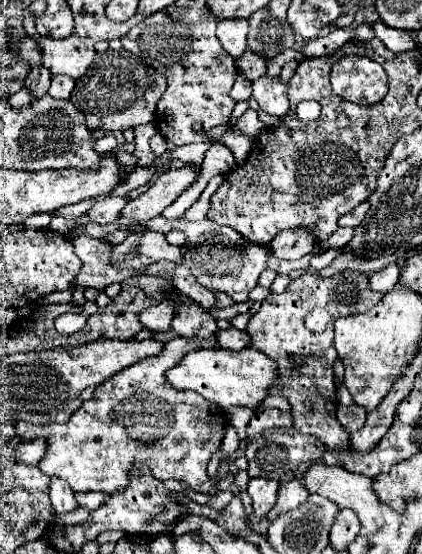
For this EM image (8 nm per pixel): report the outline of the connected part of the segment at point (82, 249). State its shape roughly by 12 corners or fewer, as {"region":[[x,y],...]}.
{"region":[[72,239],[82,269],[80,287],[104,291],[146,269],[119,269],[100,239]]}

